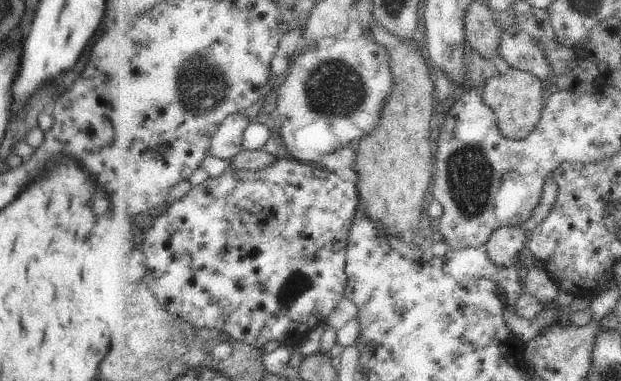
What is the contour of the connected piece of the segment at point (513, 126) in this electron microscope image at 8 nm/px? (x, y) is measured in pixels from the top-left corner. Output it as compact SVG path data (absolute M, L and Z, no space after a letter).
M511 67L505 73L490 72L483 90L484 101L495 110L502 134L507 139L527 139L538 128L547 105L543 97L543 88L547 85L536 72L521 68Z

